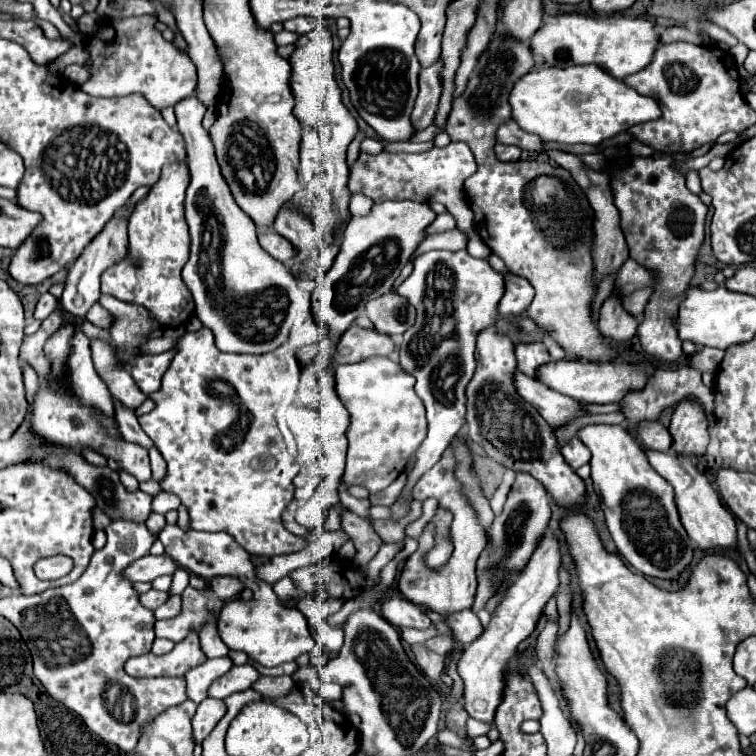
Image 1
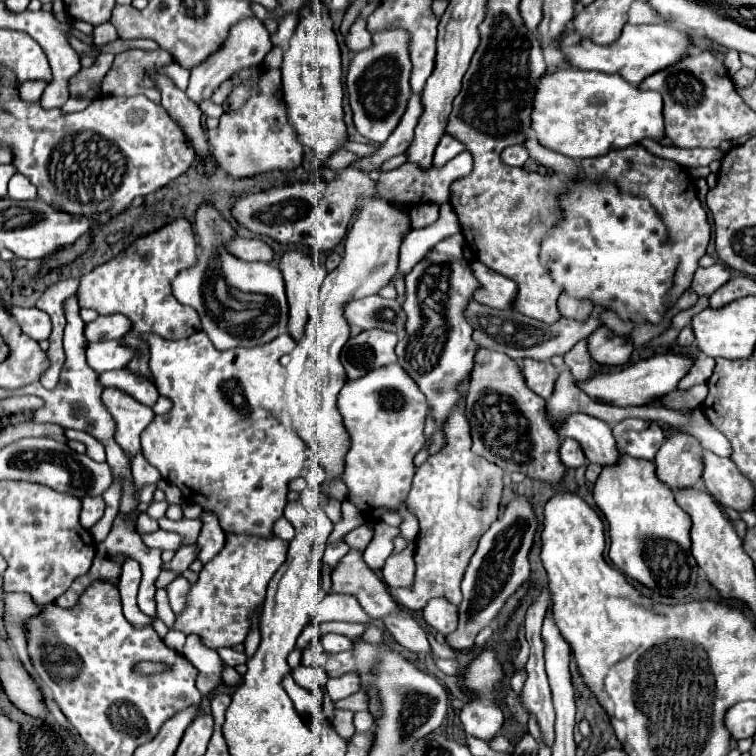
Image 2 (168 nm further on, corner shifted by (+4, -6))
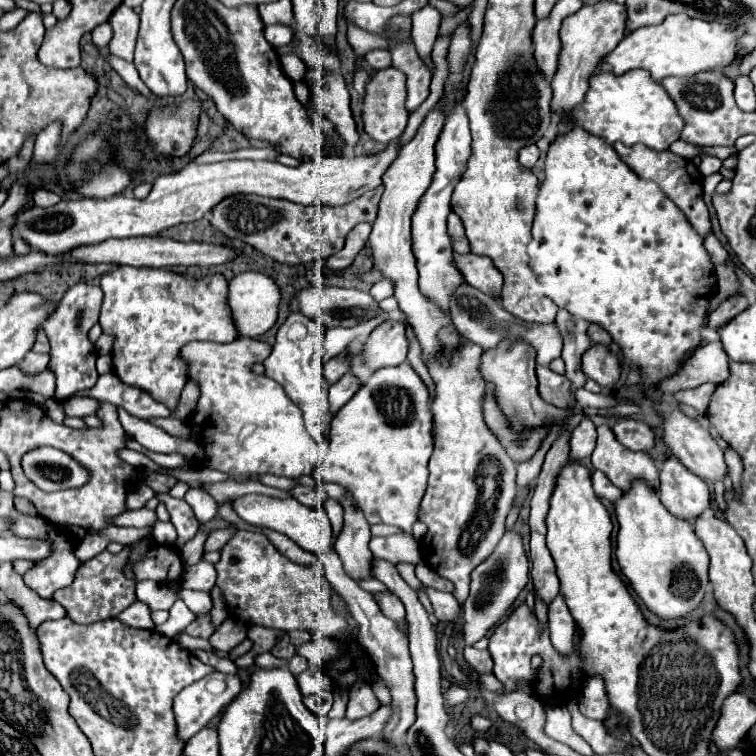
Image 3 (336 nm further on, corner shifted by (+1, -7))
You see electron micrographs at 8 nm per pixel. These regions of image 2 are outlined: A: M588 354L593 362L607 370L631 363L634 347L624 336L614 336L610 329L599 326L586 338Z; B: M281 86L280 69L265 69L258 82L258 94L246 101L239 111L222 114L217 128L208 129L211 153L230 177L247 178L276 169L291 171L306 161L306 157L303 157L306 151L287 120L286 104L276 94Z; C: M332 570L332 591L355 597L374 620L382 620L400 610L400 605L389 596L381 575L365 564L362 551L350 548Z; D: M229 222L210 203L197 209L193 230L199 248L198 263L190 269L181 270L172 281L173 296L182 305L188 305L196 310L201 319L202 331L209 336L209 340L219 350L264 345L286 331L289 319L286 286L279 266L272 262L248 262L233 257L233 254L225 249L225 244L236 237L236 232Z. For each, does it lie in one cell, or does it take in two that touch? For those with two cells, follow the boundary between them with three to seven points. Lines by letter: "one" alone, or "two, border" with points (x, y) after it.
A: one
B: one
C: one
D: one

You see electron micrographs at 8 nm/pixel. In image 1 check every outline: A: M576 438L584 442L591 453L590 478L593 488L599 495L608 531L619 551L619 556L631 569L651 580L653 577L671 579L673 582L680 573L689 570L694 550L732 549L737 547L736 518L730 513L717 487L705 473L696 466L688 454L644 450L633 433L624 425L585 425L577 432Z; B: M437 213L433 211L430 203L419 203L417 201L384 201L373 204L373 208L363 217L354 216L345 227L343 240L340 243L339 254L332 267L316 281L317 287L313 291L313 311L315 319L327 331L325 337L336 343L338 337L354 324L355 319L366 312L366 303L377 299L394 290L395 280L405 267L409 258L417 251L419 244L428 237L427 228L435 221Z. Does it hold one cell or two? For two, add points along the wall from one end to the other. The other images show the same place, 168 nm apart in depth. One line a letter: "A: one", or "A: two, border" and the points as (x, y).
A: two, border (645, 451), (644, 454), (650, 466), (672, 488), (678, 518), (684, 531), (697, 548)
B: one

